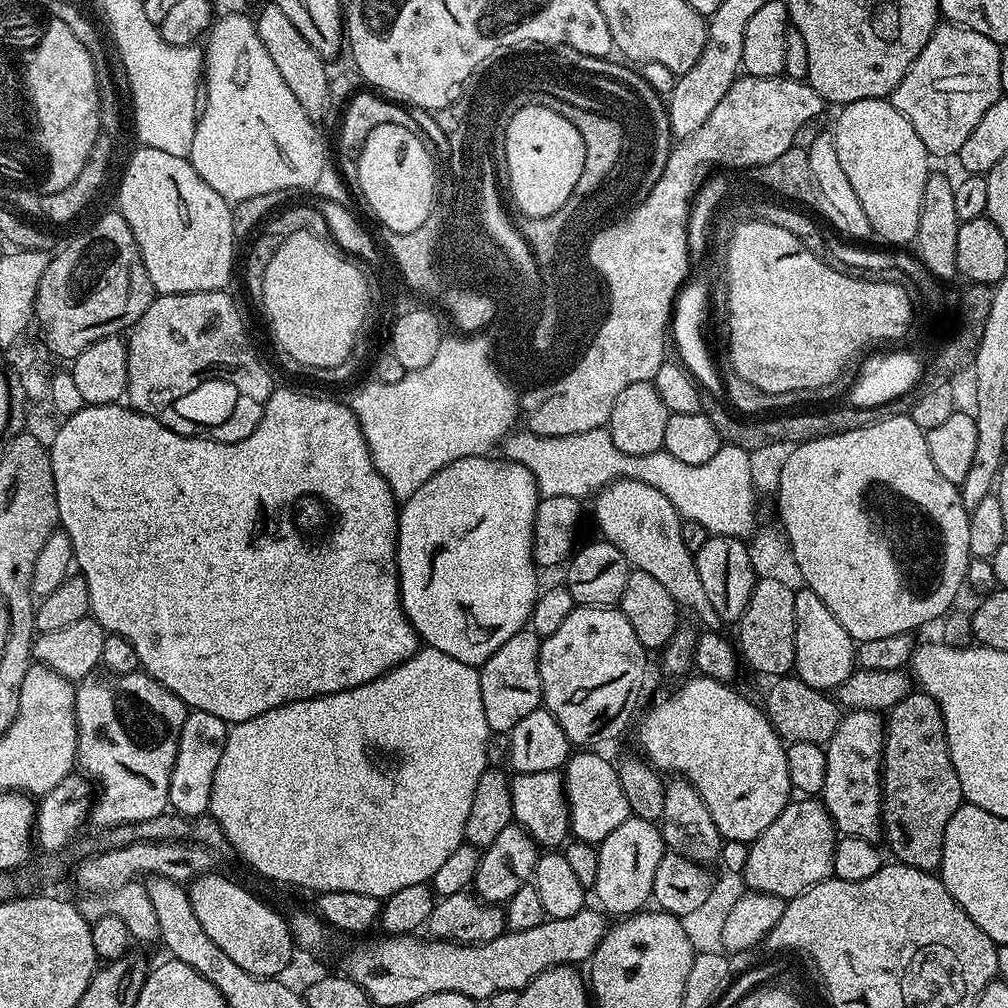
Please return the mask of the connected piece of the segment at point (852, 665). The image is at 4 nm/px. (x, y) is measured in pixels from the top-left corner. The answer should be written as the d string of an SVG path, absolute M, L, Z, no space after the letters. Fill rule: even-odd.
M806 586L796 592L794 598L794 614L796 615L796 667L795 675L800 677L806 686L821 690L835 690L839 684L857 667L856 649L852 636L830 614L826 602L814 594Z

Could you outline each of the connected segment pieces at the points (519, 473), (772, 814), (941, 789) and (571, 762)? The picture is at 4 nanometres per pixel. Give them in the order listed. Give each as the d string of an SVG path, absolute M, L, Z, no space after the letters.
M492 454L483 456L467 456L458 458L442 470L438 470L410 498L403 501L398 515L400 521L396 527L396 577L400 579L400 601L404 607L404 617L412 623L412 629L427 647L442 650L442 654L450 654L450 658L458 658L458 662L466 662L473 666L485 664L509 638L514 638L532 619L532 607L536 604L538 587L536 588L536 572L538 565L532 558L532 531L534 530L534 514L540 505L542 497L536 483L534 474L526 470L513 460L497 458Z
M699 674L693 675L693 677L693 680L685 679L683 681L685 684L677 692L666 693L661 700L656 700L649 706L648 713L645 714L644 721L640 724L640 748L642 750L640 752L644 760L648 761L653 768L664 774L667 774L668 771L672 771L672 774L679 774L689 784L696 787L702 802L706 802L706 810L710 810L710 818L714 818L714 826L718 826L724 840L737 840L748 844L759 838L766 830L766 826L770 826L770 822L774 822L774 818L778 818L778 814L782 814L784 807L790 803L794 789L790 782L790 770L786 770L786 744L772 729L772 723L768 721L768 713L759 703L751 704L742 693L735 692L732 684L723 684L714 678L706 678Z
M914 690L886 716L884 734L884 831L888 848L901 864L935 873L940 867L946 822L965 803L954 762L950 762L948 735L938 702L923 690Z
M576 750L568 757L568 763L562 769L564 789L570 810L571 835L587 844L599 846L622 822L633 815L626 795L623 794L622 782L619 781L617 765L611 764L596 750Z

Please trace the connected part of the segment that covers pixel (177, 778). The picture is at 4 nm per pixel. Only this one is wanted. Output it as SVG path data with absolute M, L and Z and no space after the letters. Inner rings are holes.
M195 710L189 711L186 722L182 722L178 754L174 758L168 791L168 803L175 815L195 818L208 812L210 794L214 790L214 770L218 770L218 762L222 762L228 729L229 725L222 718Z

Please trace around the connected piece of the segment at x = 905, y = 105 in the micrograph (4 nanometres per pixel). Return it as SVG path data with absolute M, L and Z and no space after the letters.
M941 23L922 54L906 70L902 82L893 90L890 102L914 126L929 157L955 157L970 130L978 126L982 114L1002 95L998 82L998 58L1001 45L986 34L978 34L961 24Z

